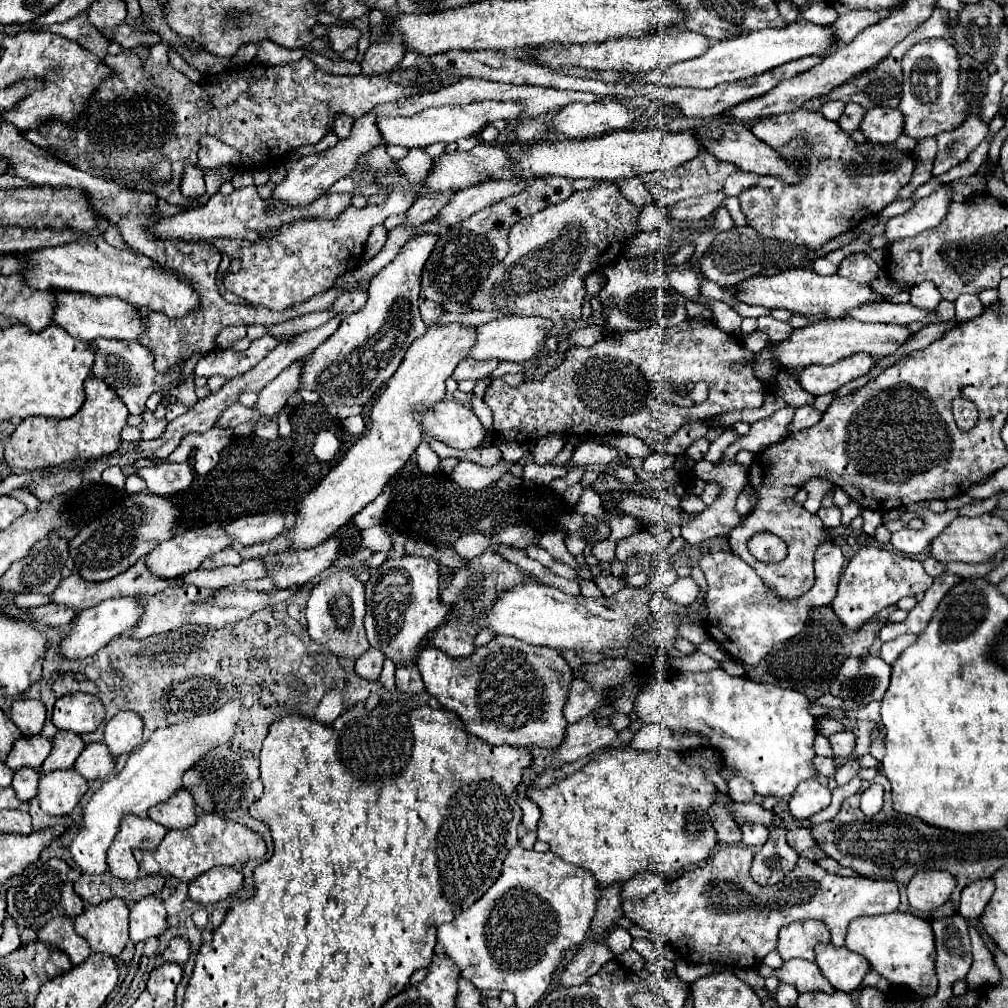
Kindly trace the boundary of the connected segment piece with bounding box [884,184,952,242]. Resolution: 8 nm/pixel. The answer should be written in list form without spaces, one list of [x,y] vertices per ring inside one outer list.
[[[942,184],[930,196],[918,200],[908,212],[890,218],[886,222],[884,236],[888,238],[888,242],[894,242],[900,238],[920,234],[928,228],[934,228],[944,220],[950,204],[952,204],[952,190],[946,184]]]

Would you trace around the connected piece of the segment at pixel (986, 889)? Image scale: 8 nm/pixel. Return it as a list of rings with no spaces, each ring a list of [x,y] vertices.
[[[980,880],[980,882],[972,882],[962,890],[962,900],[960,900],[960,908],[958,912],[966,918],[966,920],[974,920],[980,918],[980,914],[984,912],[986,904],[990,902],[994,894],[994,882],[992,880]]]

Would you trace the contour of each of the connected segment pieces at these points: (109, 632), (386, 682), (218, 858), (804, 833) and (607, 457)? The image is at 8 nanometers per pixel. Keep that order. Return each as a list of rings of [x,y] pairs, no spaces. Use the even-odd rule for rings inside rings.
[[[122,596],[122,598],[110,598],[110,600],[104,600],[100,602],[98,606],[94,608],[88,608],[88,610],[82,610],[76,620],[72,622],[74,628],[72,632],[62,640],[60,644],[60,654],[64,658],[70,658],[70,660],[78,660],[78,658],[86,658],[86,656],[92,656],[96,654],[100,648],[104,648],[112,638],[116,636],[122,636],[126,634],[128,630],[132,630],[138,620],[142,618],[144,614],[144,606],[138,598],[134,596]]]
[[[386,658],[386,662],[384,662],[384,670],[382,670],[382,676],[380,676],[380,684],[382,684],[382,688],[384,690],[394,690],[394,670],[396,670],[396,666],[392,664],[392,662],[388,662],[388,658]]]
[[[216,814],[200,816],[198,822],[186,830],[174,830],[174,832],[168,830],[168,834],[154,852],[134,850],[134,858],[138,860],[140,868],[146,874],[168,874],[182,882],[192,882],[200,874],[218,866],[242,868],[248,860],[262,858],[264,854],[266,854],[266,844],[258,834],[254,834],[246,826],[240,826]]]
[[[794,826],[794,828],[790,828],[788,834],[786,834],[786,838],[788,838],[788,844],[790,844],[798,854],[806,852],[808,848],[812,848],[812,846],[816,844],[816,842],[812,840],[810,828],[806,828],[806,826]]]
[[[582,442],[574,456],[572,456],[572,462],[576,464],[608,464],[612,462],[614,458],[618,456],[618,450],[608,446],[608,444],[594,444],[594,442]]]

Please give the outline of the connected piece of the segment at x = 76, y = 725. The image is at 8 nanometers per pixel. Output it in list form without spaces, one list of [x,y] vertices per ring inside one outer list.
[[[66,694],[54,704],[52,722],[58,730],[94,732],[104,720],[104,706],[94,694]]]

